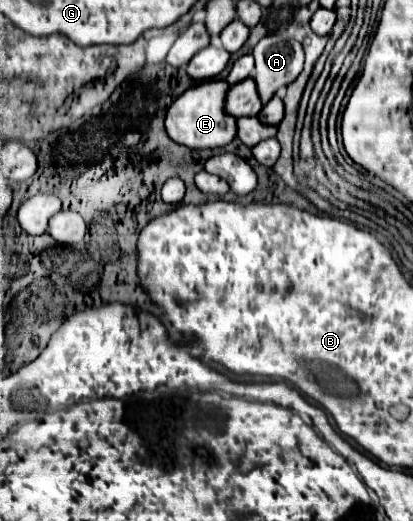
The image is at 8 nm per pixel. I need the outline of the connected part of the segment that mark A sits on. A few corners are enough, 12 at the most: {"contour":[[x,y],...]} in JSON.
{"contour":[[265,36],[253,50],[263,104],[303,70],[297,40]]}

